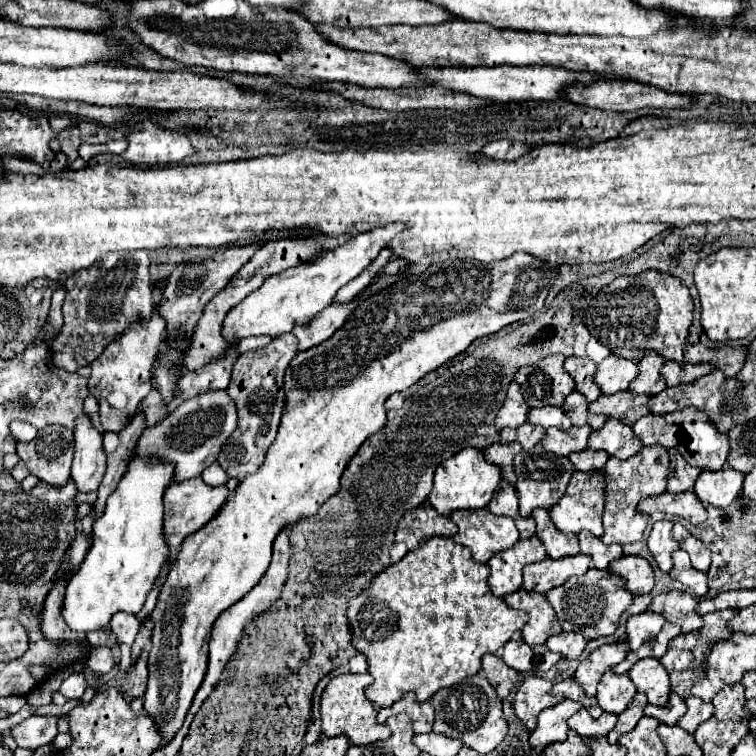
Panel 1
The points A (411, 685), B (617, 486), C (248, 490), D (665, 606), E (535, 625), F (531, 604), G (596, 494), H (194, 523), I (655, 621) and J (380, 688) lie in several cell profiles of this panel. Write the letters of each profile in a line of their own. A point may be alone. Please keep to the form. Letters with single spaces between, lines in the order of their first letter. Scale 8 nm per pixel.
A J
B
C
D
E F
G
H
I

